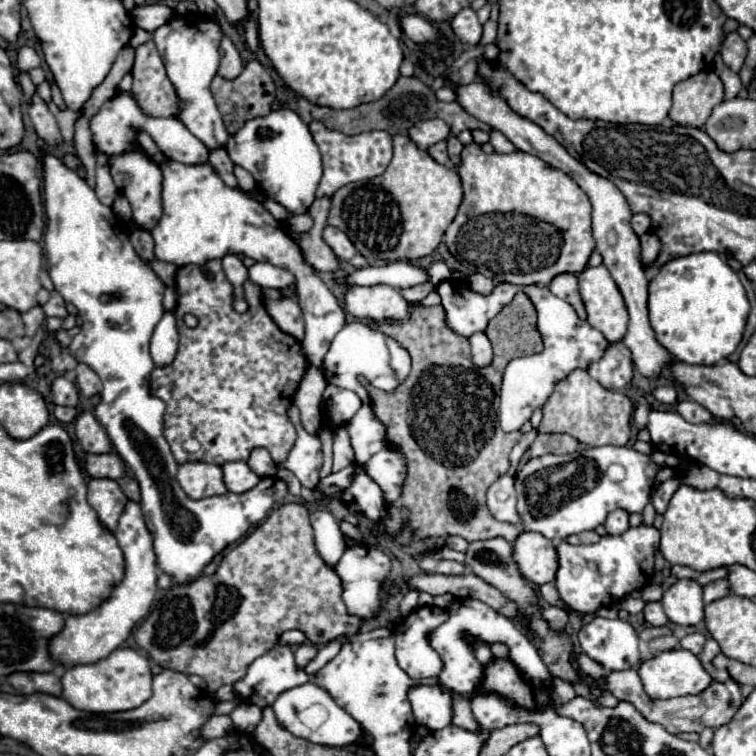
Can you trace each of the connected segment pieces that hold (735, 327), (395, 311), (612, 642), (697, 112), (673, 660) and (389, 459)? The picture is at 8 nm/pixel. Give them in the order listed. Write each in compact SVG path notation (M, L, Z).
M710 251L682 255L666 265L656 273L656 277L648 285L648 315L650 315L650 327L654 331L656 341L676 359L688 363L688 365L714 365L728 355L732 355L742 341L750 303L736 271L718 255Z
M348 285L344 293L344 309L356 319L402 321L410 315L408 301L390 285Z
M594 619L578 633L580 649L608 671L624 671L640 665L638 635L628 621Z
M702 71L680 81L674 87L670 119L676 123L700 127L710 117L712 109L724 101L724 85L714 71Z
M672 649L672 651L662 651L662 653L654 655L652 659L644 661L640 665L638 675L640 675L644 691L648 693L650 699L670 699L670 697L680 697L680 695L688 695L688 693L700 693L712 681L712 677L700 665L698 657L686 649Z
M388 447L378 451L368 459L366 471L384 489L386 505L392 505L400 497L402 483L406 479L406 465L400 451L394 451Z

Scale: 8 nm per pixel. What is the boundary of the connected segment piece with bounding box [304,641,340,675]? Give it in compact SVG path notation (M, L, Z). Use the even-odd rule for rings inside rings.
M330 641L328 645L324 645L324 647L318 651L318 655L304 667L306 673L308 673L308 675L318 673L318 669L322 669L330 659L334 659L334 657L338 655L338 651L340 651L340 641Z

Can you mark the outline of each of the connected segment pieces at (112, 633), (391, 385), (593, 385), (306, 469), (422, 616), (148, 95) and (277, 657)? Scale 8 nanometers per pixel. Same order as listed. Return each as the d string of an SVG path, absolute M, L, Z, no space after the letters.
M128 501L126 509L120 517L120 523L114 531L126 559L126 575L116 585L112 595L100 603L94 611L86 615L68 615L66 623L60 633L56 633L50 639L50 657L58 661L60 665L84 665L100 661L102 657L110 655L114 649L118 649L130 635L132 627L142 621L152 607L154 595L156 595L156 579L158 579L158 561L152 547L152 533L146 527L142 509L138 501Z
M360 321L348 323L338 331L338 335L334 337L334 341L320 365L320 371L324 373L328 383L358 393L358 397L362 399L364 405L366 405L366 401L370 401L370 397L368 397L366 389L362 387L360 379L366 377L374 387L392 391L400 383L400 379L394 375L394 369L400 369L400 379L410 371L408 351L402 349L392 337L388 337L380 331L372 331L366 323L360 323Z
M574 369L564 381L560 381L542 407L542 423L538 427L540 433L568 433L574 439L582 441L588 447L596 445L626 445L632 433L632 401L616 391L604 389L598 381L594 381L588 371Z
M292 405L288 409L288 415L290 415L290 421L294 423L296 427L296 433L298 433L298 439L296 439L296 445L294 449L290 451L288 459L284 463L280 463L278 467L282 469L290 469L304 487L316 487L320 475L320 467L322 467L322 449L320 449L320 439L318 435L310 435L302 423L300 423L300 411L296 405Z
M436 605L416 607L398 627L396 627L396 659L398 665L412 677L412 679L424 679L424 677L438 677L444 663L440 655L430 647L430 633L442 623L447 621L449 615L444 609Z
M154 41L136 49L132 67L132 95L148 117L176 117L180 113L178 95L170 83Z
M274 645L274 649L270 649L266 655L258 657L250 667L248 667L248 673L244 679L240 679L238 683L234 683L234 689L236 689L236 695L246 701L246 703L254 703L258 707L268 707L276 701L276 697L288 689L294 689L298 685L304 685L306 681L310 681L310 677L302 671L302 669L296 669L296 663L294 663L294 653L288 645Z

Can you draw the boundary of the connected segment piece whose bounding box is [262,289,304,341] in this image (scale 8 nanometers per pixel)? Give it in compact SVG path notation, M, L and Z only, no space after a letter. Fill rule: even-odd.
M262 289L262 295L270 297L270 301L266 301L266 311L284 333L302 341L304 321L302 321L300 305L292 297L278 297L278 293L282 293L282 291L280 289Z

